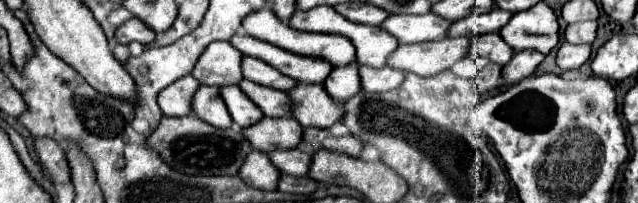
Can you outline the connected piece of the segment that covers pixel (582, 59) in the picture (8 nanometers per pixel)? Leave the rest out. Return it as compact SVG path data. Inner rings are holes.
M564 42L558 50L558 58L556 58L556 64L562 68L562 70L576 70L580 68L582 64L588 62L592 54L592 48L590 44L568 44Z

